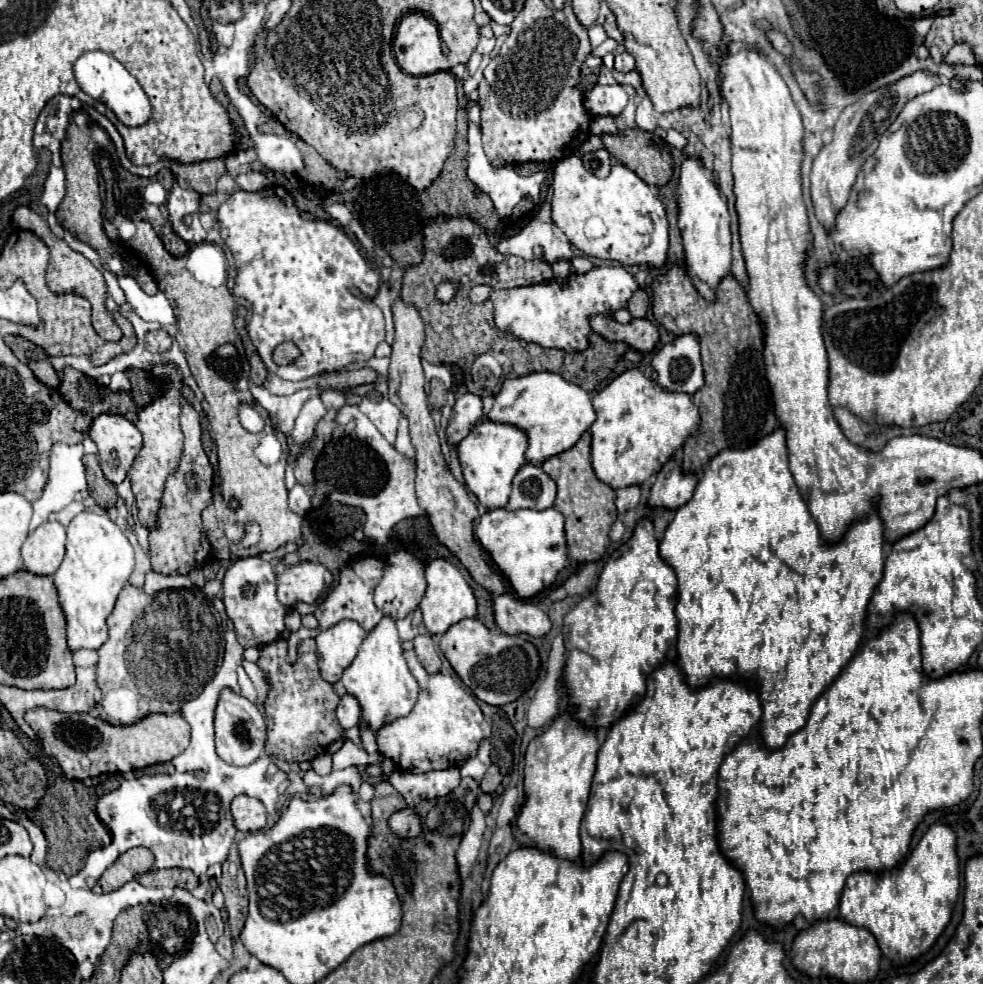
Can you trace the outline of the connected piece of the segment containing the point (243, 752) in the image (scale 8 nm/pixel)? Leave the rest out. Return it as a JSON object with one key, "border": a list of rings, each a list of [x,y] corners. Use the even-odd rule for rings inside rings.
{"border":[[[228,687],[220,693],[214,711],[214,731],[216,731],[216,753],[228,765],[250,765],[264,751],[264,741],[266,741],[264,715],[258,711],[258,707],[252,701],[234,693]]]}

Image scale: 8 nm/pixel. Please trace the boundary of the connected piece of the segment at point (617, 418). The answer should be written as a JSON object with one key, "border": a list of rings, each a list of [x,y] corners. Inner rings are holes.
{"border":[[[638,369],[618,375],[592,399],[592,405],[596,411],[596,421],[590,427],[592,467],[596,477],[612,489],[648,481],[700,429],[700,413],[690,395],[668,393]]]}

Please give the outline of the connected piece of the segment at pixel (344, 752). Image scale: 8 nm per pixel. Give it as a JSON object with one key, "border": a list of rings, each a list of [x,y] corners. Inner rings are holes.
{"border":[[[344,739],[342,749],[332,755],[334,769],[346,769],[352,765],[380,765],[382,763],[380,759],[382,759],[380,753],[370,755],[362,747],[358,747],[356,743],[352,743],[350,739]]]}

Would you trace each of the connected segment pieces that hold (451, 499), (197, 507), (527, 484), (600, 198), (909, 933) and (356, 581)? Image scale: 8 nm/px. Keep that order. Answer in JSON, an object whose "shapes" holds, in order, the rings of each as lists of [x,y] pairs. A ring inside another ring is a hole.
{"shapes":[[[[398,301],[394,305],[394,343],[392,343],[392,355],[390,355],[390,377],[388,377],[388,397],[390,401],[408,417],[410,421],[410,437],[412,445],[416,451],[416,497],[420,507],[426,511],[432,529],[442,545],[446,545],[458,559],[460,563],[470,571],[472,579],[480,583],[484,589],[488,589],[494,595],[506,593],[506,585],[500,575],[496,575],[488,563],[482,557],[482,547],[478,545],[474,537],[474,519],[478,517],[478,507],[470,499],[466,487],[454,479],[450,473],[442,449],[440,449],[440,439],[434,427],[434,421],[428,411],[426,403],[426,393],[424,393],[424,371],[420,365],[420,347],[424,343],[424,323],[420,319],[420,313],[416,307],[406,305],[404,301]],[[496,577],[498,577],[498,593],[496,593]]],[[[186,403],[182,407],[180,415],[182,431],[184,431],[184,453],[178,471],[168,477],[164,497],[162,497],[162,509],[158,513],[158,525],[150,531],[150,559],[152,559],[152,571],[162,575],[188,575],[190,569],[202,567],[210,559],[210,543],[202,529],[200,513],[212,503],[212,465],[202,449],[202,429],[200,429],[200,417],[196,409]]],[[[524,465],[512,481],[512,493],[506,509],[548,509],[556,497],[556,483],[536,465]]],[[[570,155],[556,163],[552,189],[552,219],[584,255],[616,261],[616,201],[624,201],[624,265],[662,267],[666,263],[668,221],[664,205],[658,191],[628,167],[618,163],[606,179],[598,179],[582,167],[580,157]]],[[[932,825],[902,867],[894,867],[892,871],[884,871],[880,875],[854,873],[846,879],[840,897],[840,919],[854,927],[866,927],[876,937],[882,955],[888,957],[894,965],[904,965],[924,955],[950,923],[952,909],[958,899],[958,889],[960,867],[956,855],[956,835],[948,825]]],[[[366,557],[366,559],[362,559],[362,563],[350,563],[348,567],[344,567],[340,571],[338,583],[330,589],[328,597],[314,613],[320,623],[320,629],[328,629],[328,627],[336,625],[338,621],[352,619],[352,621],[358,621],[360,627],[364,627],[366,631],[372,631],[372,627],[376,627],[376,623],[382,619],[382,611],[378,611],[372,601],[372,593],[374,593],[376,583],[380,581],[382,571],[384,571],[384,563],[378,561],[376,557]]]]}

